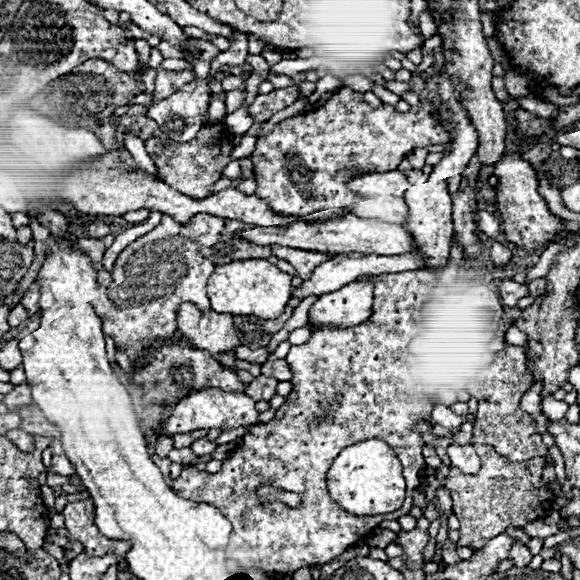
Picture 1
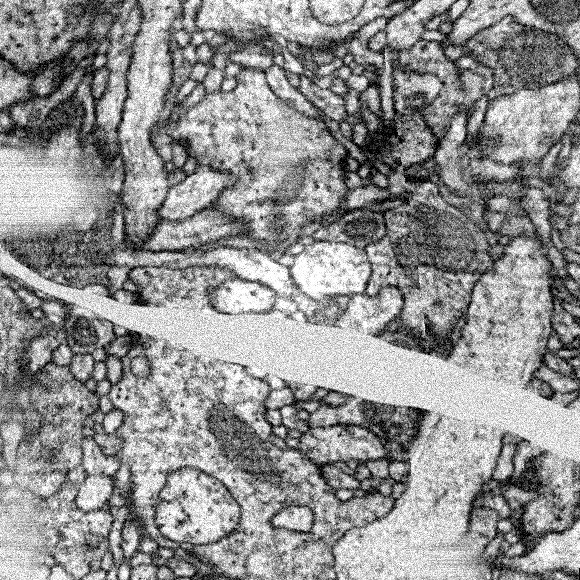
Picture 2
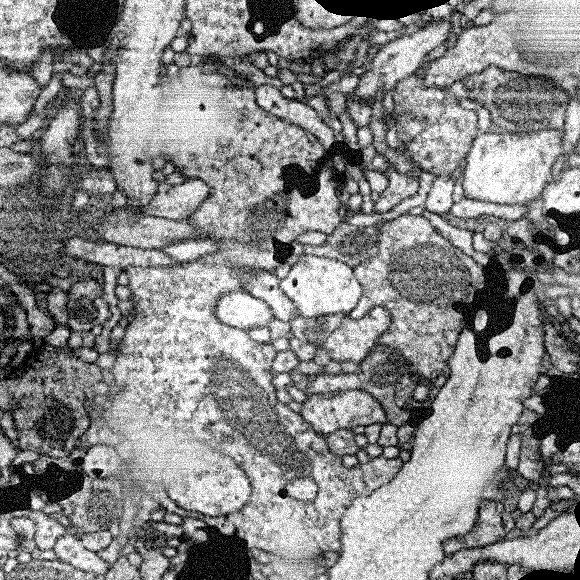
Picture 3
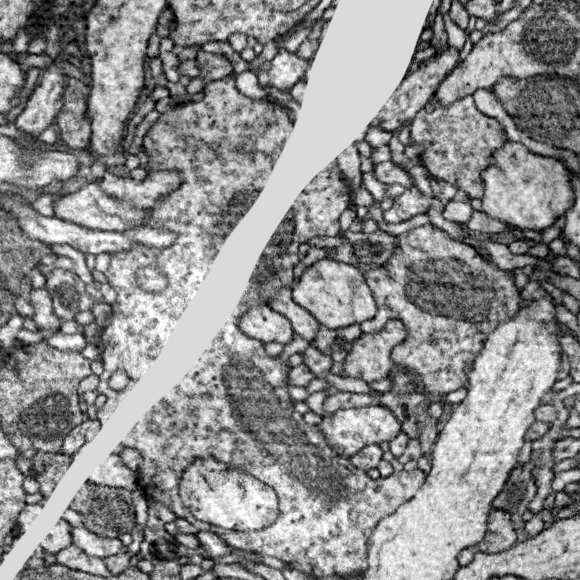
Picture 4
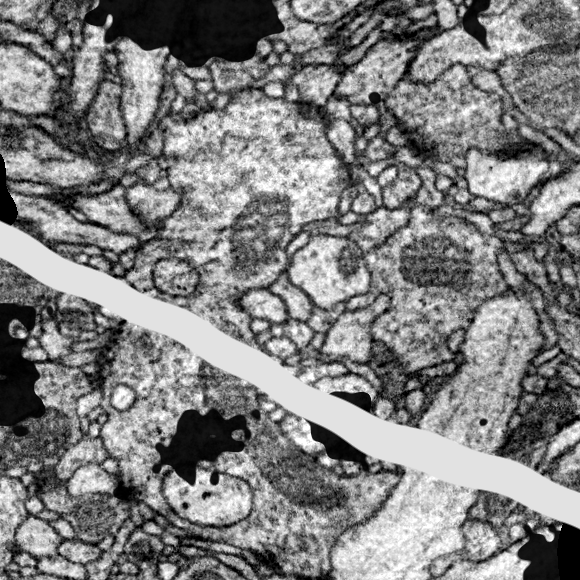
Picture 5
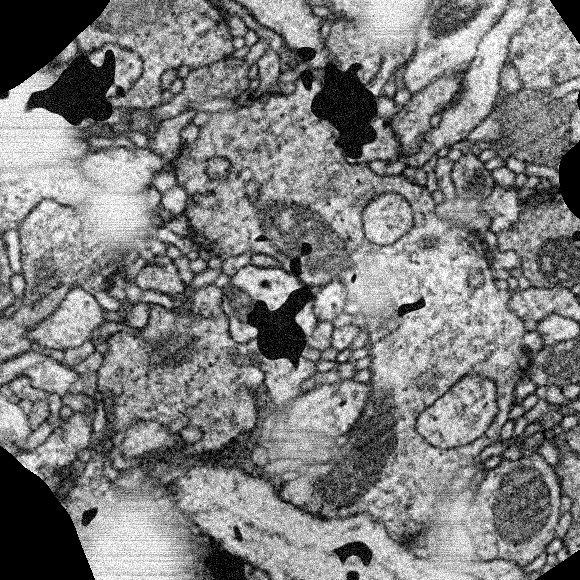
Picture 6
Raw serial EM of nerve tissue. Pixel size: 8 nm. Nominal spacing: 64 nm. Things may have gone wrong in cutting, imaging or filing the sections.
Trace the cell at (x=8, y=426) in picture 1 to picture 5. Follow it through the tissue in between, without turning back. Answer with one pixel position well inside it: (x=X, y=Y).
(x=534, y=384)

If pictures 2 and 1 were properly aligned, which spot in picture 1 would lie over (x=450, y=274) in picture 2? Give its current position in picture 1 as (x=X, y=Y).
(x=126, y=312)

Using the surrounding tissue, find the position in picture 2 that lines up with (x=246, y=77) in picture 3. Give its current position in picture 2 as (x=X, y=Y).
(x=258, y=58)

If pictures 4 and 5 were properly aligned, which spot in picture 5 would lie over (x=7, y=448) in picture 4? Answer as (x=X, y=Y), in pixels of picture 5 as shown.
(x=6, y=465)

